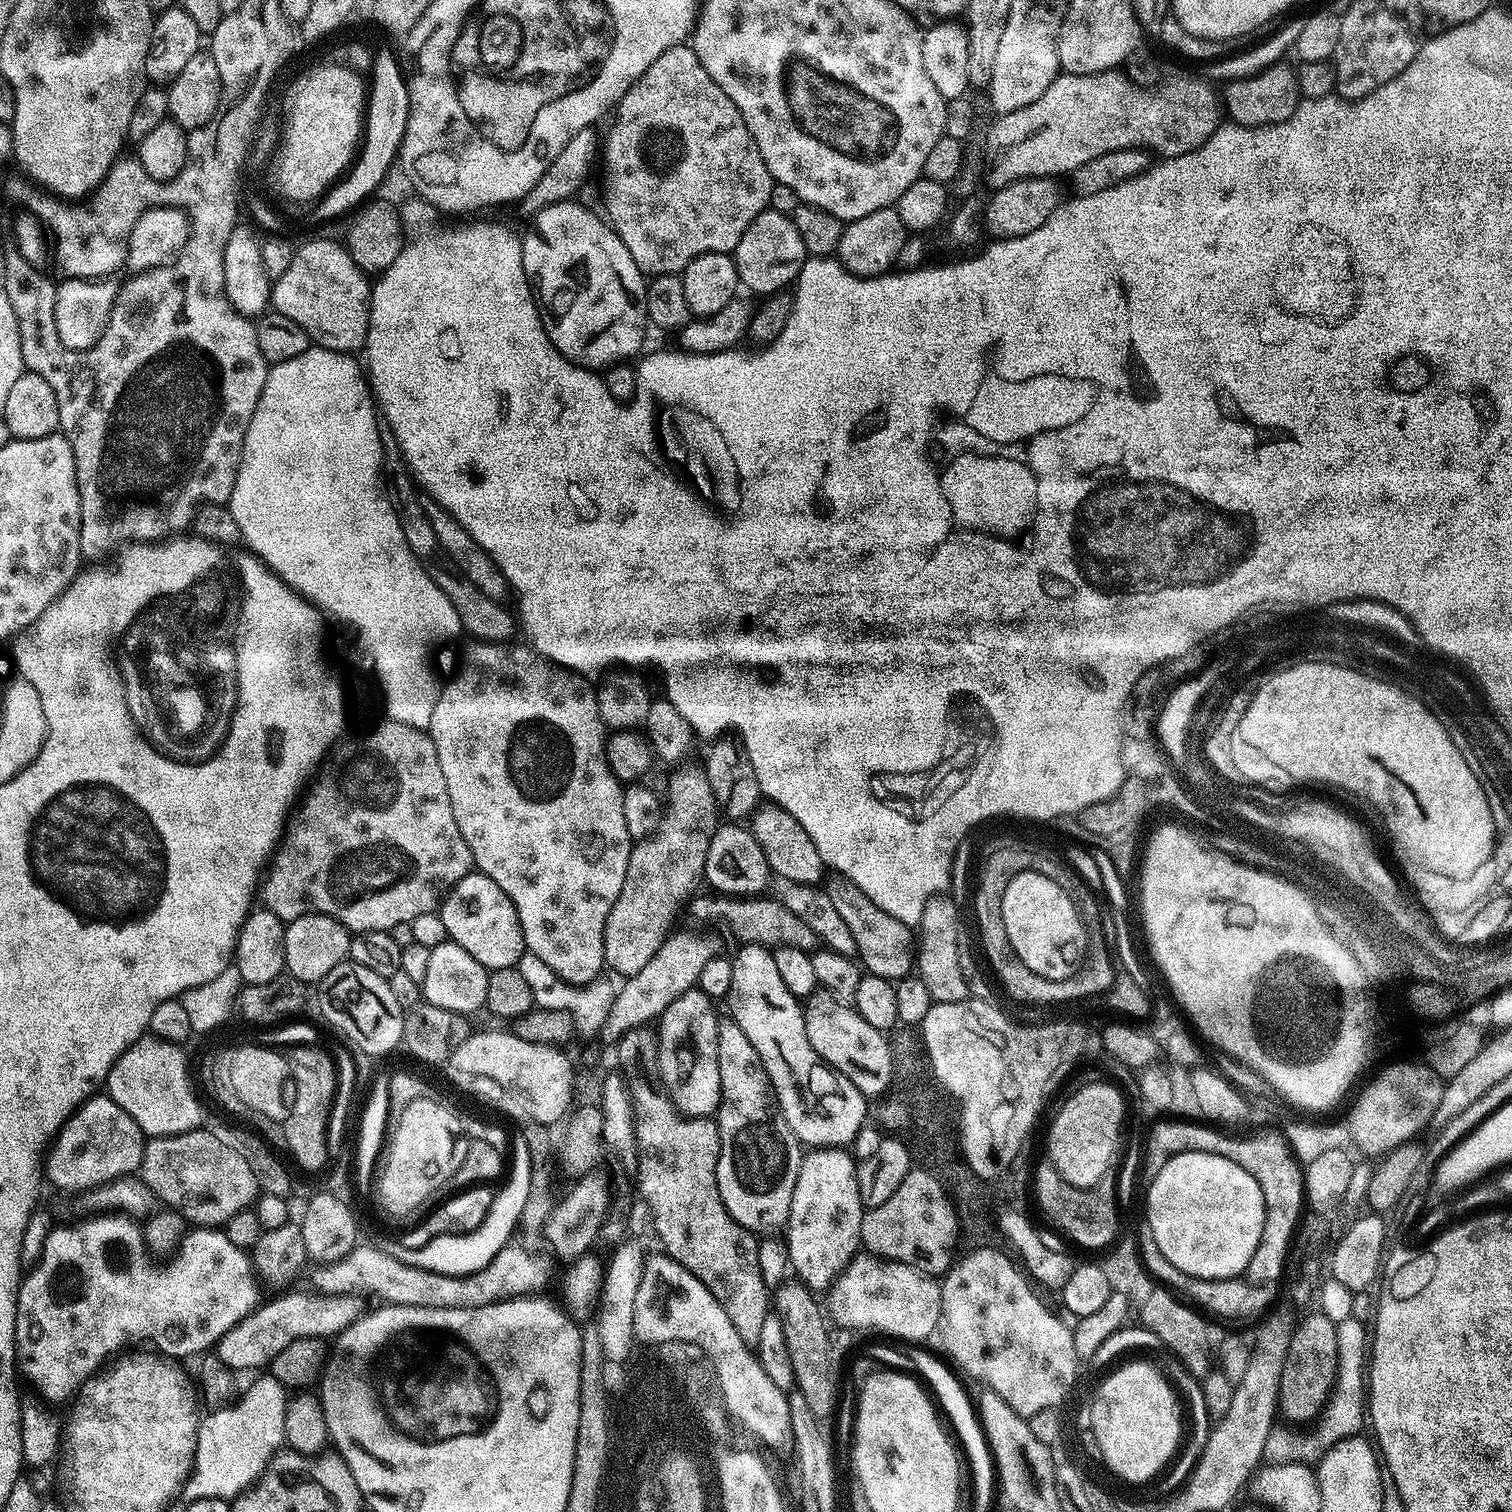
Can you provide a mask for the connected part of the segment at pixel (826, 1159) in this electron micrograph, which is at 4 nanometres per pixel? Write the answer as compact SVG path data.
M843 1147L818 1148L803 1157L798 1170L786 1223L788 1263L800 1275L799 1283L813 1290L827 1289L861 1247L860 1227L866 1209L858 1194L857 1167Z

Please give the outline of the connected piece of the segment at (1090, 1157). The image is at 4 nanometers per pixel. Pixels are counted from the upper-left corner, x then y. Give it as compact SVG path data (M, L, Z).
M1106 1082L1087 1083L1077 1092L1067 1097L1068 1101L1060 1108L1060 1113L1052 1120L1052 1129L1048 1132L1047 1159L1070 1182L1079 1188L1094 1186L1106 1172L1113 1167L1112 1155L1120 1144L1120 1127L1124 1124L1124 1096L1112 1084Z

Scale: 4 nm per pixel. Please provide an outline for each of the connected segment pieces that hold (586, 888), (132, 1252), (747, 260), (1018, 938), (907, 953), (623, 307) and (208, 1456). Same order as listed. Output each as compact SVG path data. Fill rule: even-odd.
M523 643L470 644L472 645L464 652L464 661L461 662L456 677L448 685L445 683L441 687L434 714L430 714L426 729L438 750L438 762L442 765L442 775L446 777L446 790L450 794L450 810L454 810L454 822L458 822L458 830L466 846L470 846L473 865L494 882L498 882L498 886L510 898L518 914L525 949L542 958L542 962L546 962L546 966L550 966L550 970L554 970L554 974L558 974L568 984L586 986L603 973L600 971L605 971L606 918L614 902L618 902L618 890L622 890L622 882L626 882L626 866L630 862L634 843L632 835L626 830L626 814L622 814L625 785L612 773L608 761L606 727L599 714L597 689L588 681L591 679L587 675L574 672L570 668L561 668L547 656L540 655Z
M98 1214L84 1220L77 1227L53 1227L40 1260L21 1279L18 1290L18 1368L23 1377L25 1374L40 1390L39 1395L45 1401L71 1401L105 1361L124 1350L119 1348L136 1344L139 1340L149 1340L156 1347L153 1349L165 1356L199 1357L219 1344L226 1330L242 1322L242 1318L258 1307L258 1282L249 1253L236 1248L222 1230L212 1226L193 1227L171 1257L172 1262L159 1272L152 1265L153 1259L144 1245L144 1233L135 1219L126 1214Z
M765 210L746 226L746 234L742 234L742 242L738 242L734 259L740 275L740 283L752 292L776 294L793 283L800 271L804 269L809 252L803 244L802 235L795 228L792 216L783 216L780 212Z
M1033 870L1014 877L1002 898L1002 922L1006 926L1010 946L1033 977L1065 980L1081 967L1090 944L1089 933L1075 913L1071 898L1048 876Z
M829 871L822 880L822 887L834 910L844 919L854 937L856 953L861 965L873 976L897 981L911 973L914 966L914 932L906 923L899 922L893 915L871 902L856 883L841 872Z
M575 199L563 200L562 202L554 202L554 206L546 206L541 212L535 213L532 229L522 236L522 266L528 275L528 283L534 289L534 295L538 301L540 309L540 317L544 319L544 329L550 338L550 342L556 347L557 352L569 360L572 364L580 364L584 368L593 370L607 370L614 364L631 361L632 355L639 350L644 344L644 328L649 327L648 315L646 314L646 294L648 286L646 277L640 268L634 262L634 258L630 258L630 250L626 250L626 242L622 242L622 238L618 238L618 234L608 223L603 215L591 212L584 204L576 204Z
M271 1374L260 1376L226 1408L209 1411L200 1421L196 1463L182 1489L185 1501L218 1498L229 1502L256 1483L264 1467L284 1444L284 1423L289 1393Z

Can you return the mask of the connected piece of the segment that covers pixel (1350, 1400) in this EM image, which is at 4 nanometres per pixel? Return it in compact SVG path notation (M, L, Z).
M1351 1318L1342 1319L1337 1323L1338 1330L1338 1370L1336 1371L1336 1387L1332 1389L1332 1395L1328 1397L1328 1403L1325 1404L1323 1411L1320 1412L1314 1426L1316 1429L1303 1440L1300 1436L1292 1436L1288 1440L1288 1445L1273 1443L1270 1448L1271 1455L1276 1455L1289 1461L1296 1462L1304 1456L1319 1457L1328 1451L1330 1446L1334 1446L1339 1440L1345 1440L1351 1436L1357 1435L1361 1431L1360 1427L1366 1424L1366 1353L1370 1348L1370 1332L1362 1326L1362 1322Z

